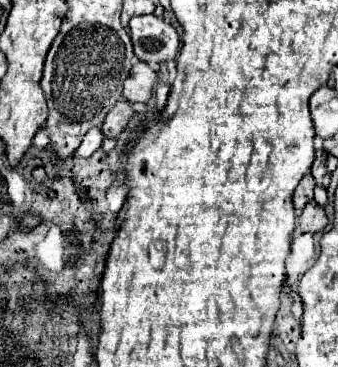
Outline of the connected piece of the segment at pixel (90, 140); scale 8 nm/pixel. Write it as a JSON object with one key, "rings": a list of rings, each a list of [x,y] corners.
{"rings":[[[95,127],[95,129],[89,129],[87,135],[83,137],[79,149],[75,151],[77,157],[91,157],[99,147],[101,147],[101,139],[103,139],[103,133]]]}

